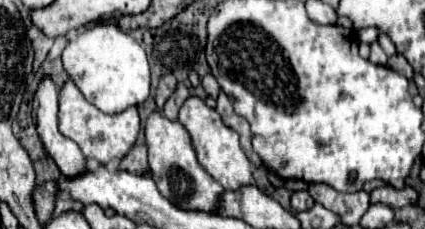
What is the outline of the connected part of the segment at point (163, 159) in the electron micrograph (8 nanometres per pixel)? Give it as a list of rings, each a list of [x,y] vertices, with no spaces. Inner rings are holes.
[[[155,110],[149,114],[145,122],[145,140],[149,148],[149,168],[153,172],[153,180],[159,192],[179,208],[215,212],[215,202],[219,200],[223,186],[217,180],[213,180],[197,162],[191,136],[185,130],[185,126],[179,120],[165,118],[161,110]]]

